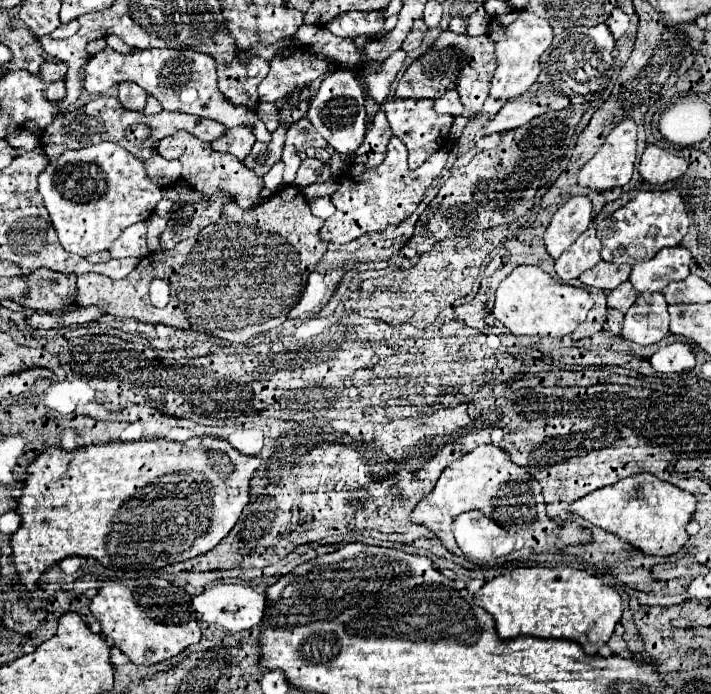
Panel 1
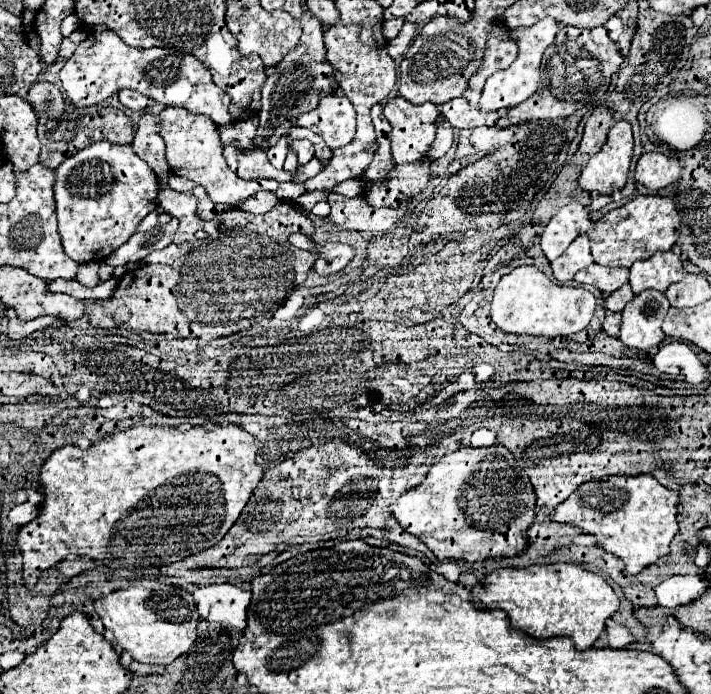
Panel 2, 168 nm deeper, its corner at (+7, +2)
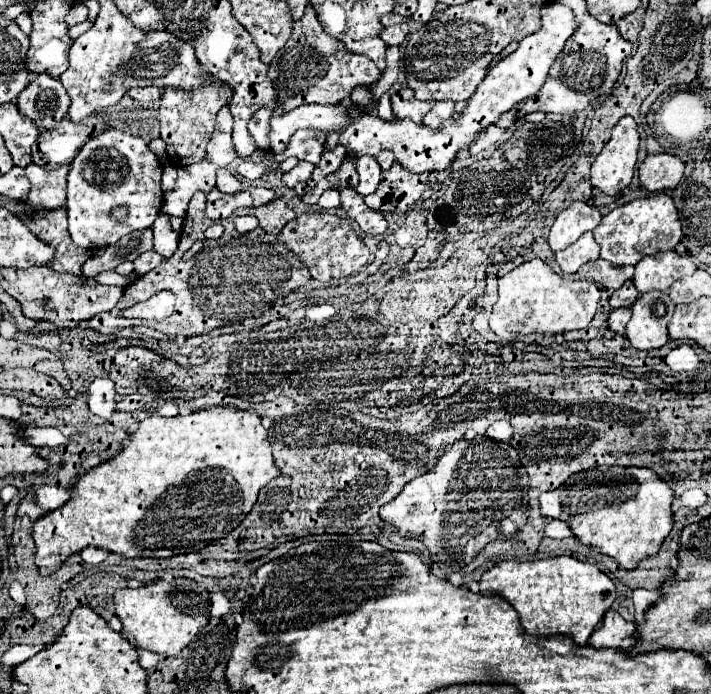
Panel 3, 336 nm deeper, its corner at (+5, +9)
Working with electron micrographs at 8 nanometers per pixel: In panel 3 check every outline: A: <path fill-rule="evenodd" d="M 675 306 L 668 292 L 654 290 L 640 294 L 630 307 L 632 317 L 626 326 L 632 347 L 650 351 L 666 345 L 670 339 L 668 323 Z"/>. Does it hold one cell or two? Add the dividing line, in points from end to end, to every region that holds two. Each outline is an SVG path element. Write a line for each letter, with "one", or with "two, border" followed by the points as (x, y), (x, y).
A: one

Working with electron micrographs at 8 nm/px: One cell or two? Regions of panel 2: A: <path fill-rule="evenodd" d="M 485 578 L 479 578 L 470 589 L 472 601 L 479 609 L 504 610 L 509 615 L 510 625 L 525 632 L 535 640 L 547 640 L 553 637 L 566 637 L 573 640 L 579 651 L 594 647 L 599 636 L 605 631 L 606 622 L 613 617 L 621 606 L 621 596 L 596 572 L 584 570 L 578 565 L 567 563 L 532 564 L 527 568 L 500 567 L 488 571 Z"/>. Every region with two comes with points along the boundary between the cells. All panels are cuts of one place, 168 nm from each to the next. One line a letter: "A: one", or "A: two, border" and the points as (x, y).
A: one

